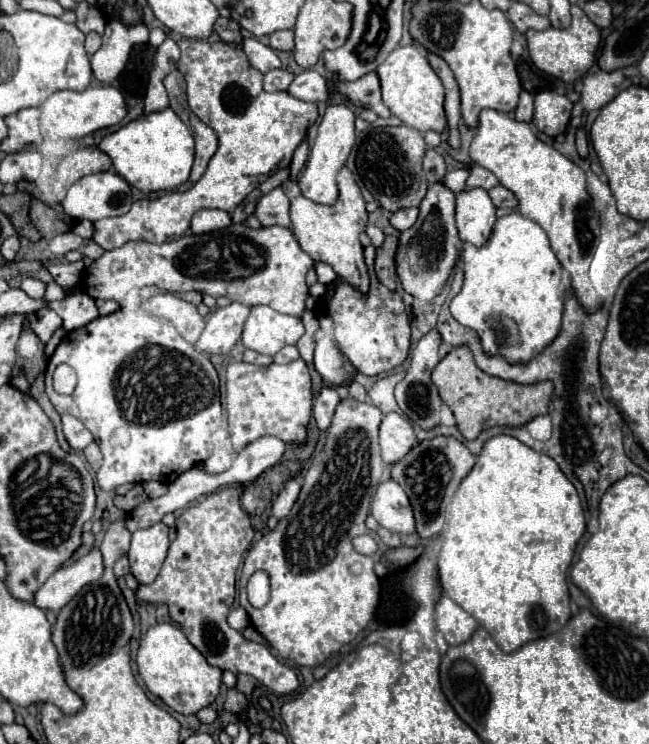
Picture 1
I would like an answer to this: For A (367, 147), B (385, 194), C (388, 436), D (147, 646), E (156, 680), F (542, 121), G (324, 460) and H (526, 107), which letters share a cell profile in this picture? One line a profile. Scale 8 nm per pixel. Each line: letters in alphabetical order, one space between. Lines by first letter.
A B
C
D E
F
G
H

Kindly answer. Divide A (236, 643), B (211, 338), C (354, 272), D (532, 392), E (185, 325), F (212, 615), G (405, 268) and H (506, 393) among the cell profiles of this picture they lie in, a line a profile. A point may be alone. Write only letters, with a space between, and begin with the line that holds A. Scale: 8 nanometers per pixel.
A F
B
C
D H
E
G

